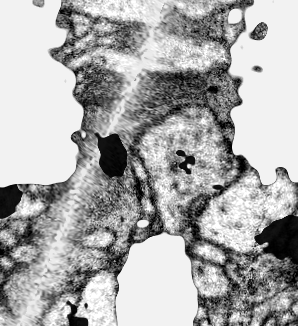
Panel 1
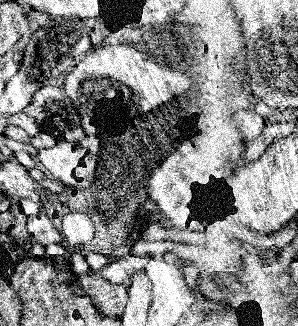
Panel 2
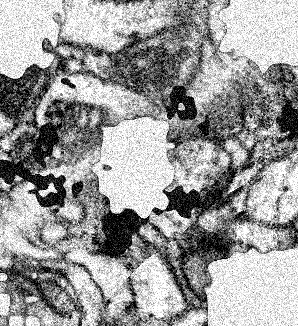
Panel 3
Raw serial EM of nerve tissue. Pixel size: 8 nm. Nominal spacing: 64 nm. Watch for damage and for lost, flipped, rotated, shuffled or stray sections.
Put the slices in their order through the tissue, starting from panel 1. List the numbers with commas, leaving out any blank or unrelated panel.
1, 2, 3

